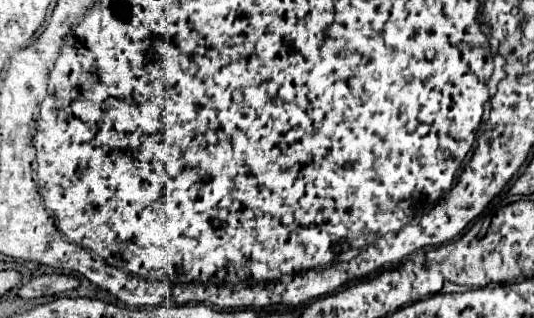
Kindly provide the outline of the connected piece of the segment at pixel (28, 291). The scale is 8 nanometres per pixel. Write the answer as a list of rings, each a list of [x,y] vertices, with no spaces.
[[[55,273],[55,275],[41,275],[37,279],[31,279],[23,287],[19,287],[17,295],[21,299],[35,299],[35,297],[51,297],[57,293],[65,293],[79,287],[79,279],[75,275]]]

